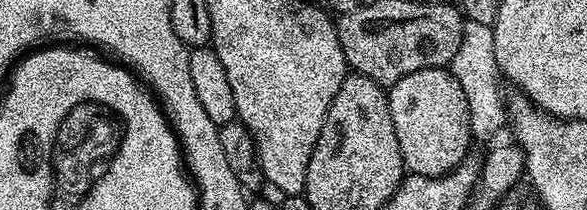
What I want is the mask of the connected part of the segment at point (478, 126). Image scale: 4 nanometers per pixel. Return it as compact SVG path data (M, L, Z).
M469 19L465 21L462 42L459 43L459 50L448 65L448 69L466 95L473 137L478 140L490 138L500 128L503 129L507 121L507 109L504 93L502 94L500 90L501 81L491 25Z

